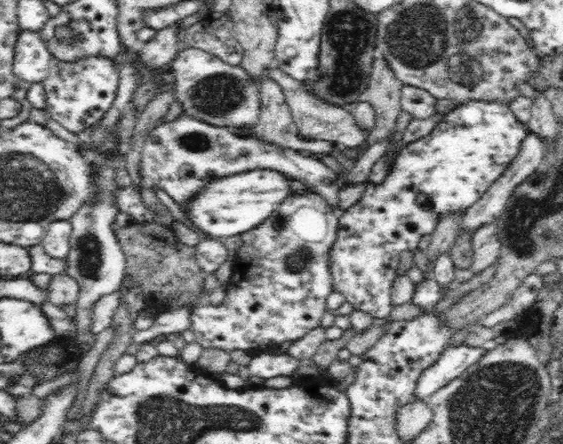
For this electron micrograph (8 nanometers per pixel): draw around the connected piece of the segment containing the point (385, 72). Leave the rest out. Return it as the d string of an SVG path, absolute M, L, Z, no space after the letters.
M383 57L372 62L364 99L376 114L375 128L366 138L369 144L382 141L394 133L397 117L402 111L400 101L403 85Z

